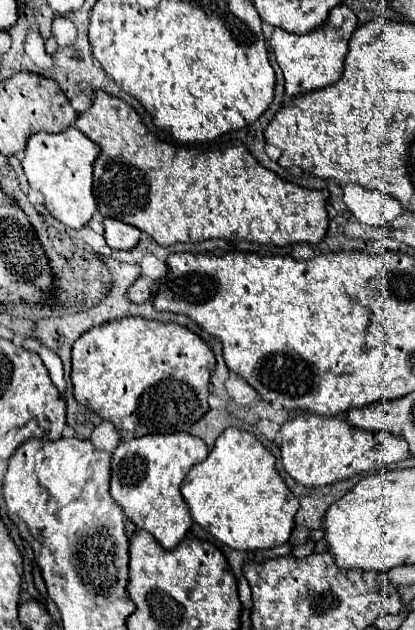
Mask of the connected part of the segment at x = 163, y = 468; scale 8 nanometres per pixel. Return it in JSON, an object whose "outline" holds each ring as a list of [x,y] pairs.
{"outline":[[[189,433],[147,435],[123,441],[113,451],[111,497],[123,507],[125,515],[139,529],[151,533],[165,549],[173,549],[185,537],[193,523],[179,487],[189,469],[203,461],[207,453],[209,451],[203,439]]]}

